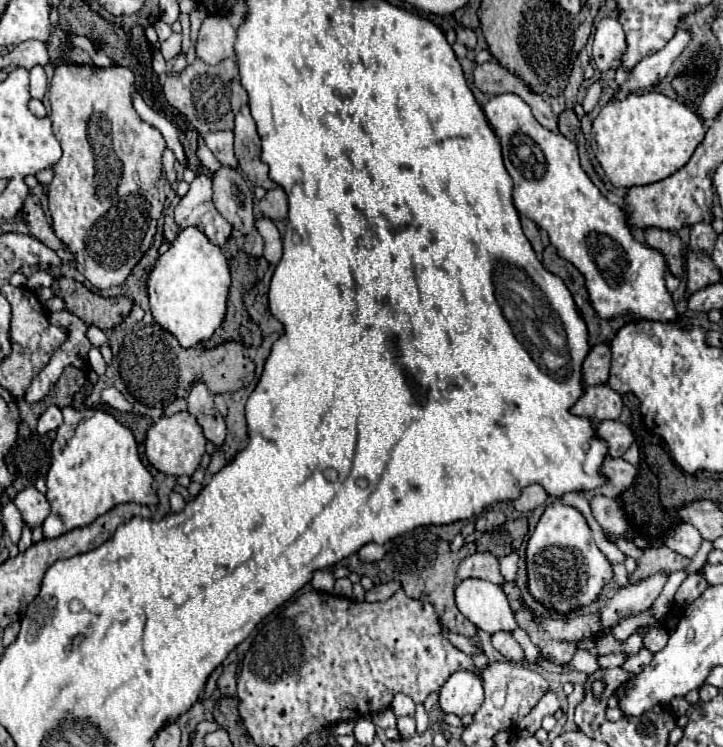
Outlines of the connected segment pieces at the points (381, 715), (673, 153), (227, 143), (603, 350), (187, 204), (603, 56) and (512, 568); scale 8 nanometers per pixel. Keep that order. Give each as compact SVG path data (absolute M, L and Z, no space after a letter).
M384 710L384 712L378 712L376 716L372 716L372 722L380 728L392 728L396 724L396 716L392 710Z
M642 92L642 94L628 94L624 100L612 100L608 102L596 120L592 122L592 150L596 160L600 162L606 178L616 188L632 188L632 186L644 186L652 182L660 182L674 172L678 172L694 154L696 146L704 138L702 120L698 114L694 114L688 106L680 104L678 100L672 100L660 92Z
M218 130L218 132L204 134L204 142L214 152L214 156L220 160L220 164L236 168L238 162L236 162L234 150L232 150L232 140L234 140L232 130Z
M598 344L590 350L582 366L582 376L586 386L608 382L608 376L610 376L610 346L608 344Z
M198 174L192 180L190 190L174 208L174 222L178 230L184 230L186 226L196 226L216 246L224 246L232 234L232 226L212 202L212 182L206 174Z
M604 18L596 26L594 34L594 64L600 72L618 68L618 54L622 54L622 46L626 46L624 30L616 18Z
M516 552L510 554L510 556L504 556L500 560L500 574L502 574L504 580L512 582L514 576L516 576L516 568L518 568L518 554Z

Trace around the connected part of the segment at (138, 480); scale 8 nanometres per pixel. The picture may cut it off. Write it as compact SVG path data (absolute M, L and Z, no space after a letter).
M68 406L62 410L62 414L64 414L64 424L56 430L56 438L52 442L52 466L46 476L46 486L48 486L46 498L52 506L52 512L42 524L44 538L58 538L74 528L86 526L94 522L94 518L106 514L110 508L124 502L134 502L144 506L158 504L158 496L152 490L152 474L140 462L136 440L130 428L122 426L114 416L102 410L74 410L72 406Z

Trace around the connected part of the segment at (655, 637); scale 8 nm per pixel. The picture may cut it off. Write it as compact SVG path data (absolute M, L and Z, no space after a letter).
M656 626L656 628L648 630L646 636L644 636L644 646L646 646L650 652L654 652L654 654L656 654L658 650L662 650L662 648L666 646L666 642L668 642L668 630L662 628L662 626Z

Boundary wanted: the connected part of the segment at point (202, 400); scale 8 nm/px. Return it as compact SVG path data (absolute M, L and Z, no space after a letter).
M198 382L198 384L192 386L190 396L186 398L186 402L188 402L188 412L202 426L204 436L214 446L222 446L224 436L226 436L226 424L224 424L224 418L220 416L220 412L216 410L214 398L208 392L208 388L204 386L204 382Z

